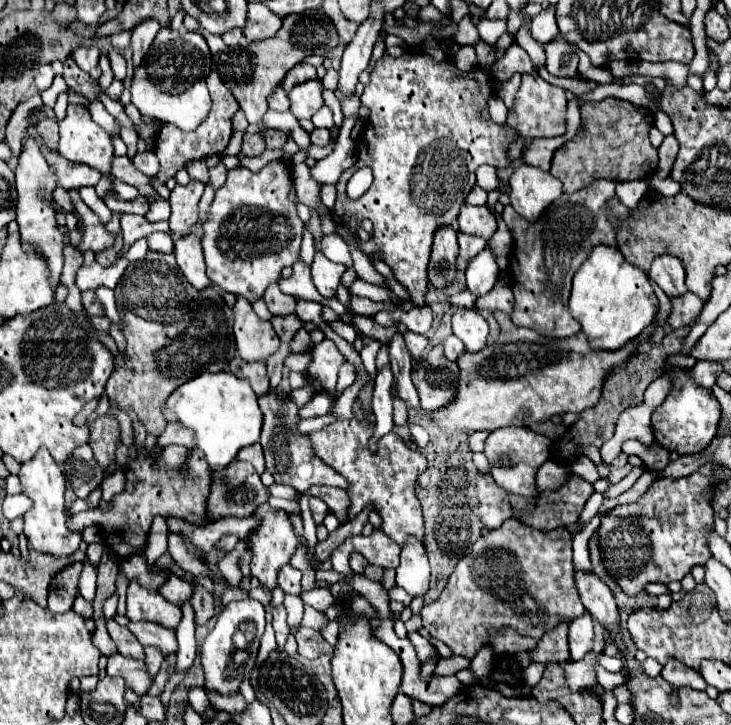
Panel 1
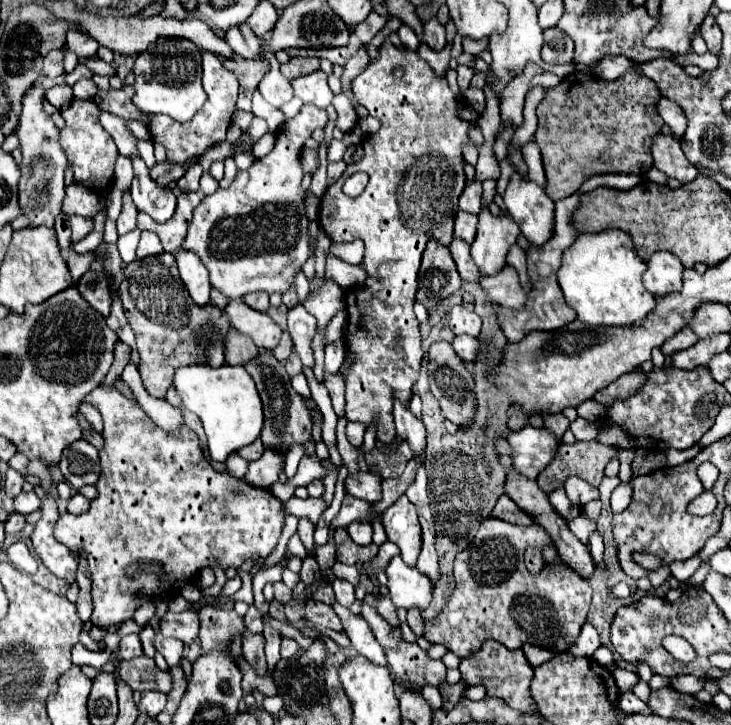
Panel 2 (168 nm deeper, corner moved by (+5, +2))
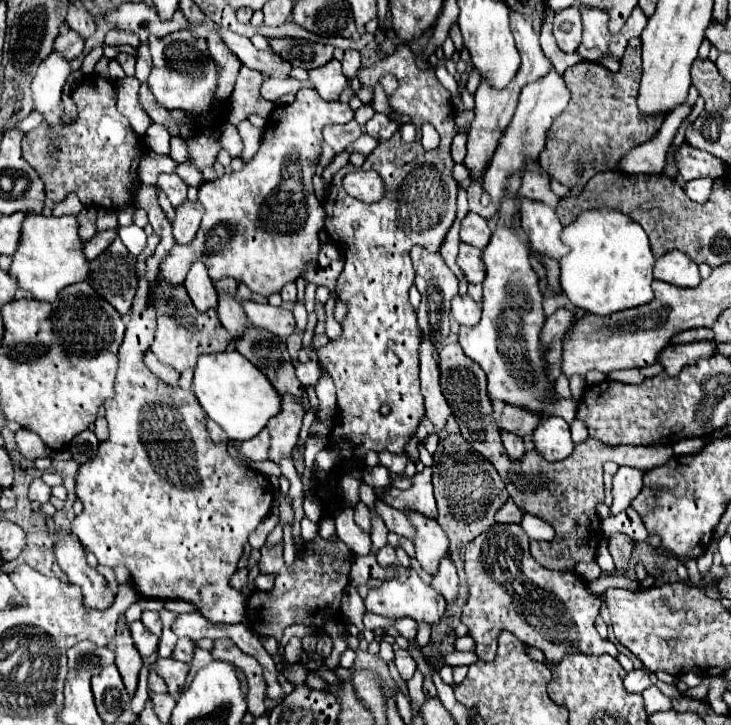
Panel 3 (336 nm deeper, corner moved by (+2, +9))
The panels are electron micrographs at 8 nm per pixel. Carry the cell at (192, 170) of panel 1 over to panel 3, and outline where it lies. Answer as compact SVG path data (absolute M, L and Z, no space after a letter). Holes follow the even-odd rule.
M180 163L176 171L178 171L180 179L182 179L186 185L200 187L200 185L204 183L204 179L202 179L202 173L200 173L200 171L198 171L194 165L190 165L190 163Z

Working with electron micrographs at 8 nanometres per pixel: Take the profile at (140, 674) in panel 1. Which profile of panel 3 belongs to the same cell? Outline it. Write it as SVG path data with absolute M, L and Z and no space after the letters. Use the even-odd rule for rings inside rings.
M156 659L152 663L152 669L156 669L158 675L166 681L170 695L178 695L184 689L190 667L186 663L174 661L174 659Z

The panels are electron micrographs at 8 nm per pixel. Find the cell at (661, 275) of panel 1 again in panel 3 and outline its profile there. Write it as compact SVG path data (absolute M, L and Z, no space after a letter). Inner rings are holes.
M670 251L662 255L654 267L654 279L688 289L694 289L698 281L702 281L698 265L692 261L692 257L686 257L682 251Z

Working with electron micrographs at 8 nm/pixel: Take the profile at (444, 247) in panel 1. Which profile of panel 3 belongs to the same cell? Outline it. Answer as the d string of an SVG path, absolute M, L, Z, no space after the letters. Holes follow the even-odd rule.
M414 247L412 249L412 263L414 263L414 271L416 271L416 287L422 295L422 301L420 301L420 307L416 309L416 315L418 315L418 325L422 329L424 335L430 337L430 341L434 343L436 351L440 349L440 343L444 337L450 335L450 323L448 323L448 317L450 317L450 301L452 297L458 293L458 279L456 275L448 269L448 265L444 263L444 259L438 255L438 253L430 253L422 247Z

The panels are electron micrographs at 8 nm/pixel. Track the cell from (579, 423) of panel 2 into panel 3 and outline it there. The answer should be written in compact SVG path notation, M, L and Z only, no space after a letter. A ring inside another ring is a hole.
M576 419L572 425L572 441L578 445L578 443L582 443L582 441L586 441L586 437L588 437L588 429L586 429L586 425L580 421L580 419Z

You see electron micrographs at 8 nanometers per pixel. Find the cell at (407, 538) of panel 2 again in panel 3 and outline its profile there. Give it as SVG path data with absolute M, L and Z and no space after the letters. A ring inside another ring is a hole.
M406 511L406 515L416 527L416 539L414 539L416 559L424 567L424 571L428 571L430 575L436 575L440 561L444 557L450 557L448 537L436 519L428 519L412 511Z

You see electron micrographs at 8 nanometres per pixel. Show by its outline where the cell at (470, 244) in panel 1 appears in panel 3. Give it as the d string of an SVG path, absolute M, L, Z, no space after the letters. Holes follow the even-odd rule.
M460 243L460 253L458 253L458 267L462 269L462 273L466 275L468 283L480 283L484 281L486 273L484 273L484 265L482 265L482 259L480 259L480 249L478 247L472 247L472 245L466 245L466 243Z

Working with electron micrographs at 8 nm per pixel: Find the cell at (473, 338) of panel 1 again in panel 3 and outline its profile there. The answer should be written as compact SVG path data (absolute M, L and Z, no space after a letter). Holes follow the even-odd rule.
M456 295L452 299L452 315L460 325L476 325L480 321L480 305L470 295Z

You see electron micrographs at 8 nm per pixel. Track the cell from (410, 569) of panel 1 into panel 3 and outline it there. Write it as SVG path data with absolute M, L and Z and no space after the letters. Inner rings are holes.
M412 569L408 575L408 581L400 583L396 577L392 581L386 581L380 589L370 591L368 597L365 598L364 604L368 611L372 613L380 613L380 615L388 615L394 619L402 619L402 617L410 617L414 621L424 621L428 625L434 625L442 619L444 609L446 609L446 601L442 599L442 595L438 595L432 587L424 585L422 579L418 577L418 573Z

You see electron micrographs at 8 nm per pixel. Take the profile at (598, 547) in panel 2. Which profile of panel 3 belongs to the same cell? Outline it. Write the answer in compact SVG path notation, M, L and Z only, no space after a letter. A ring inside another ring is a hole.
M620 467L618 469L612 482L613 502L610 508L612 515L617 515L630 507L632 499L642 489L642 477L644 477L644 471L638 471L634 467Z

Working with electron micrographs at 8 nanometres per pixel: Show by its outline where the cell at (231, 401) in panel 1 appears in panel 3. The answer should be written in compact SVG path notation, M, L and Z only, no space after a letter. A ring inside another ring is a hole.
M238 351L202 355L194 369L194 393L206 415L216 421L234 441L256 437L282 409L282 397L274 385L270 385L270 379Z

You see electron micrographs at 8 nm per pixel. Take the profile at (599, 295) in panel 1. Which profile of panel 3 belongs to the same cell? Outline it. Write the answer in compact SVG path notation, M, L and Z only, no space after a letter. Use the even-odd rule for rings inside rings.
M618 209L586 211L562 229L562 241L570 247L570 253L560 261L560 285L576 307L594 315L610 315L654 299L650 283L656 259L638 221L618 213Z

